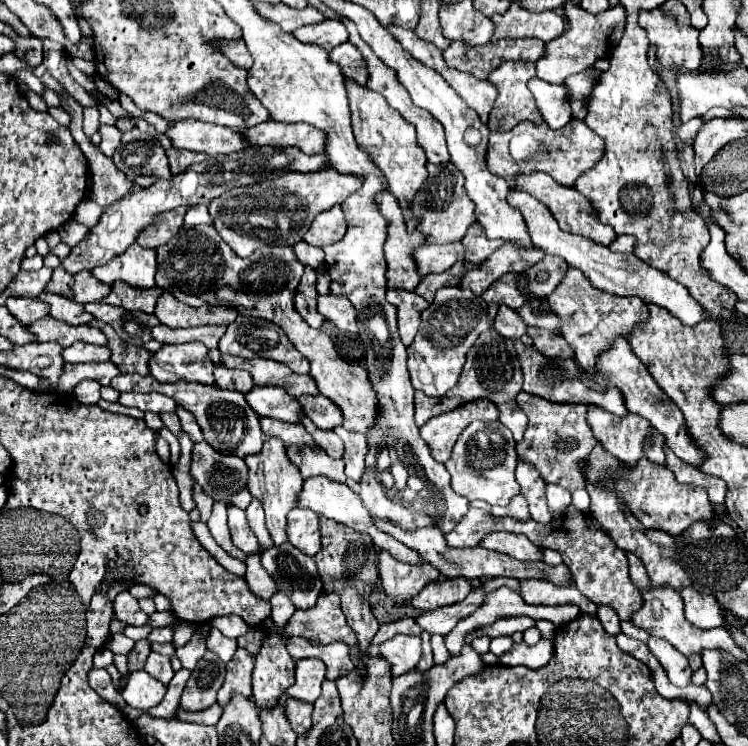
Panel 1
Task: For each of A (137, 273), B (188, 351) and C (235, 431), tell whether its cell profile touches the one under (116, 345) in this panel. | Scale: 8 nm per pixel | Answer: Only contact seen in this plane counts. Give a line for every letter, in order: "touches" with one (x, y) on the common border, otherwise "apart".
A: apart
B: touches (147, 363)
C: touches (135, 372)

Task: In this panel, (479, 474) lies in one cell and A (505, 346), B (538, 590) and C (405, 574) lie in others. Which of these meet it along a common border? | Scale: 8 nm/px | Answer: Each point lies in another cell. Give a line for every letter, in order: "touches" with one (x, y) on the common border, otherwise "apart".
A: touches (508, 429)
B: apart
C: apart

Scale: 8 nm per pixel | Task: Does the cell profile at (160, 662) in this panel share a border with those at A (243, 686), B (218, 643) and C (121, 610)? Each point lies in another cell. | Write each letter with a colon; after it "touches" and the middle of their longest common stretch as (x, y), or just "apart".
A: apart
B: apart
C: apart

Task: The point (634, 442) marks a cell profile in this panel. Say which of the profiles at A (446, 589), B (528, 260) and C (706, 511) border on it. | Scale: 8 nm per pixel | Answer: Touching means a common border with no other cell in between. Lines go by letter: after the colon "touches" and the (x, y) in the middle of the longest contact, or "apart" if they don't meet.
A: apart
B: apart
C: touches (618, 458)

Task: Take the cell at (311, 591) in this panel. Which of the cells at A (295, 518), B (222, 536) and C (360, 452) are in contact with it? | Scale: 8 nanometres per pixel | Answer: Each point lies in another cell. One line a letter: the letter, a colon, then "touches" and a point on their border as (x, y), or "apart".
A: touches (298, 548)
B: apart
C: apart

